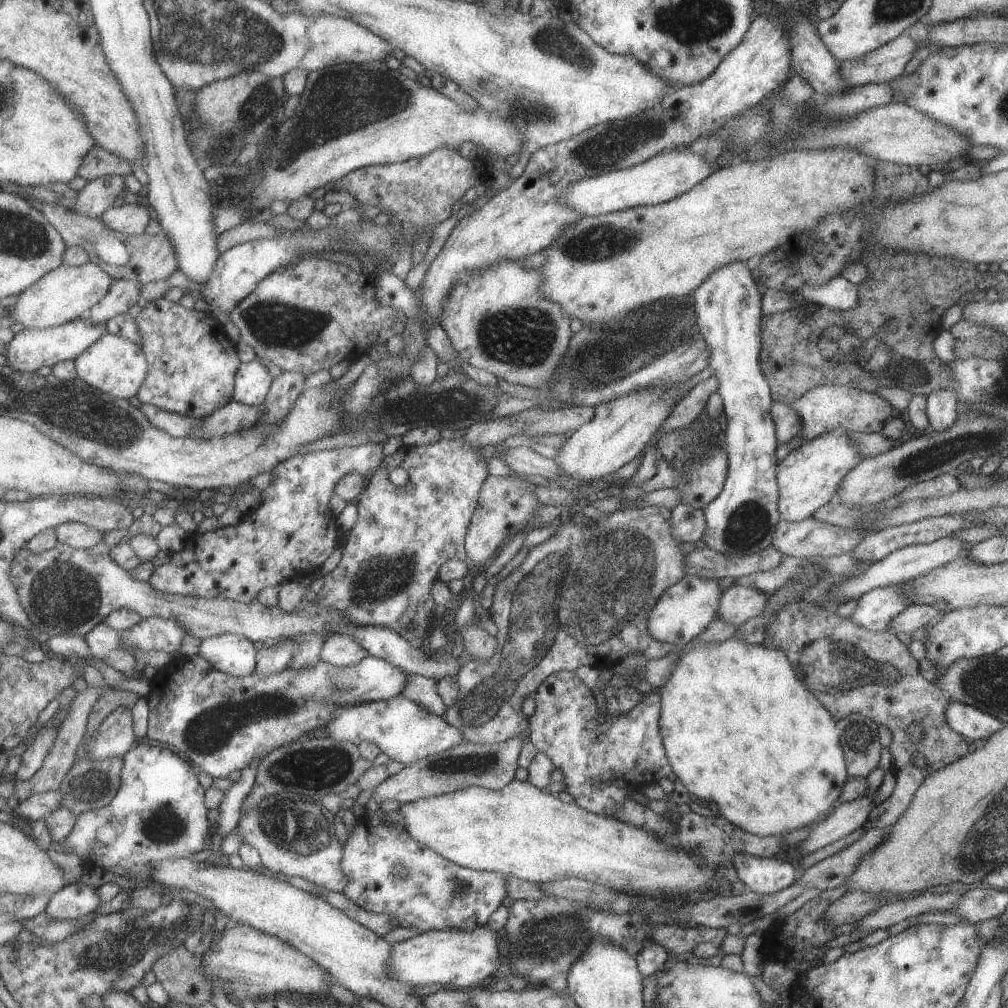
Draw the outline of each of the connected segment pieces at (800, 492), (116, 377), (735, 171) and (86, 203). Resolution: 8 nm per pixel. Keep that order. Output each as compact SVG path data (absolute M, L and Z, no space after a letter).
M843 429L832 430L795 448L777 464L779 487L779 516L787 522L797 522L812 517L813 513L829 504L836 496L837 487L844 476L864 457L859 456L855 445Z
M108 332L95 346L76 360L81 378L118 399L138 396L150 375L150 362L140 343Z
M840 146L826 151L802 150L780 153L777 156L758 161L734 161L710 174L689 192L676 196L666 203L645 205L596 217L582 216L576 225L563 233L547 250L546 265L543 267L543 294L552 298L554 302L560 302L560 307L564 306L564 310L568 310L568 314L580 319L582 324L588 325L604 325L616 321L618 318L625 318L638 308L664 298L690 298L690 292L695 292L708 279L708 276L717 269L735 261L748 261L755 255L767 254L778 246L783 246L792 236L802 233L805 229L814 229L817 223L824 219L828 213L846 211L855 205L863 205L872 200L875 162L872 158L851 147Z
M107 175L90 181L80 192L80 199L76 208L79 214L89 218L102 217L110 211L116 198L129 191L126 178L123 175Z

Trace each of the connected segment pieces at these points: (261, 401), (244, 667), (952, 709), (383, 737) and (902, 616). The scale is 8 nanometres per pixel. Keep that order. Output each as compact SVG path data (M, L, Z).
M254 360L244 363L236 378L235 401L262 407L266 405L274 385L267 362Z
M227 633L204 639L200 653L217 670L235 677L248 677L257 672L259 651L246 636Z
M950 701L945 713L948 725L964 739L974 742L988 741L1006 726L998 718L978 710L974 706Z
M405 695L340 707L330 726L322 730L326 730L328 737L336 741L355 743L358 746L365 741L374 742L391 759L407 766L416 765L429 757L469 742L463 731L451 726L445 716L432 713Z
M909 605L890 622L890 632L896 636L899 632L914 633L920 628L930 626L940 617L936 608L927 605Z

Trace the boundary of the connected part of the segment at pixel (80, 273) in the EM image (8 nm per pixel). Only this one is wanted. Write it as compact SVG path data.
M93 261L80 267L64 264L47 277L42 278L21 296L13 299L10 302L10 316L30 329L48 329L66 325L86 318L94 306L99 305L104 298L108 297L117 280Z

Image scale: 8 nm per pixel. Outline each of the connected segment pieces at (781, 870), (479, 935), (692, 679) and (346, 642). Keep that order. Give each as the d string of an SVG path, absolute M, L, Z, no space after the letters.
M738 854L734 858L734 866L746 889L760 895L781 892L799 878L792 864L774 857Z
M489 924L474 931L457 929L427 931L405 942L394 944L391 957L391 976L402 983L410 983L412 987L424 987L433 984L456 986L461 988L480 988L480 984L492 974L505 970L505 959L500 956L500 938L503 934L494 931Z
M733 637L722 643L694 645L692 642L682 647L681 656L673 667L673 674L658 690L661 695L661 714L659 719L660 735L672 771L690 791L694 799L714 800L714 808L720 808L720 815L731 824L738 824L745 832L760 837L787 835L816 822L827 812L840 806L843 788L848 780L845 755L839 740L837 721L832 714L812 695L812 692L796 677L792 664L780 650L762 645L748 645Z
M336 633L329 638L323 653L323 660L328 663L350 667L360 665L371 653L352 636Z

